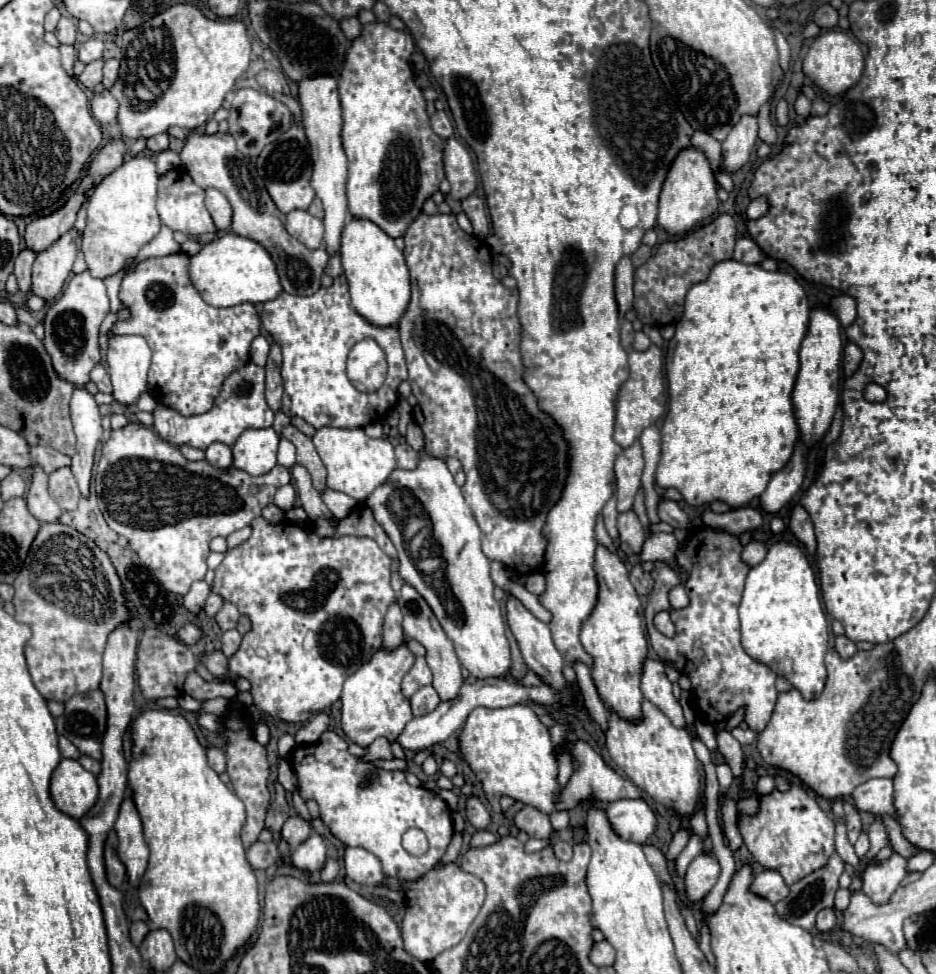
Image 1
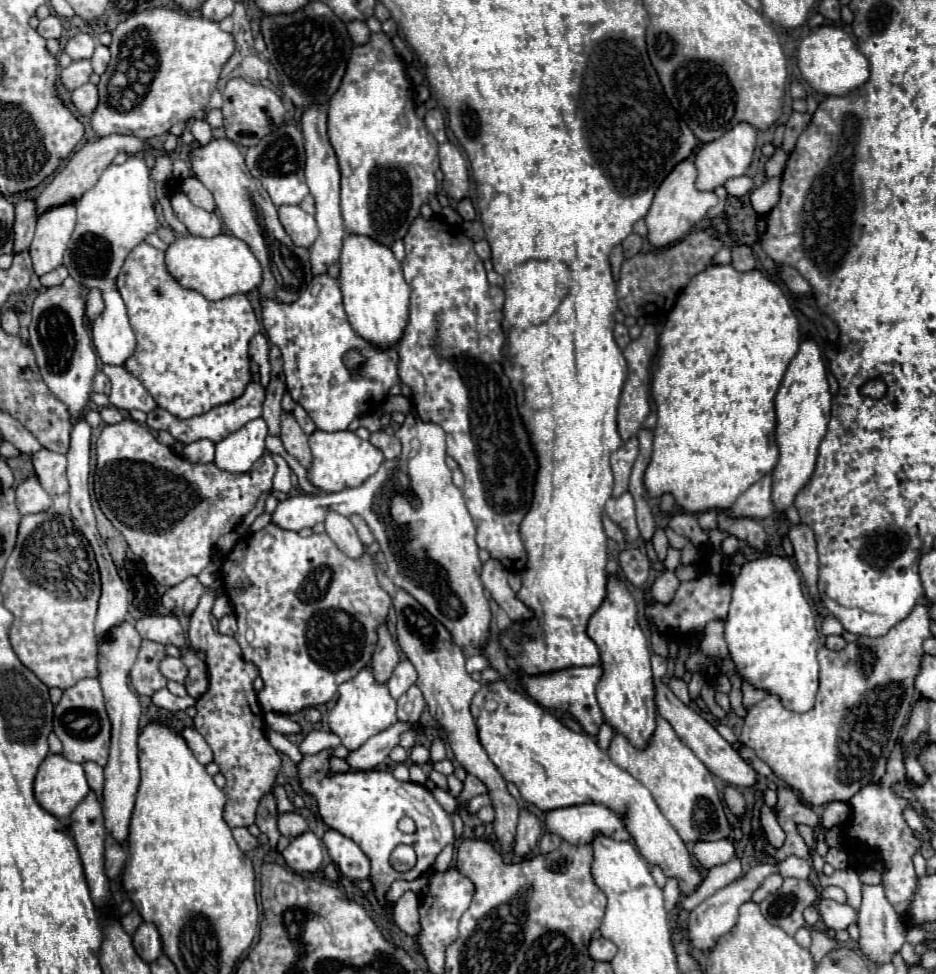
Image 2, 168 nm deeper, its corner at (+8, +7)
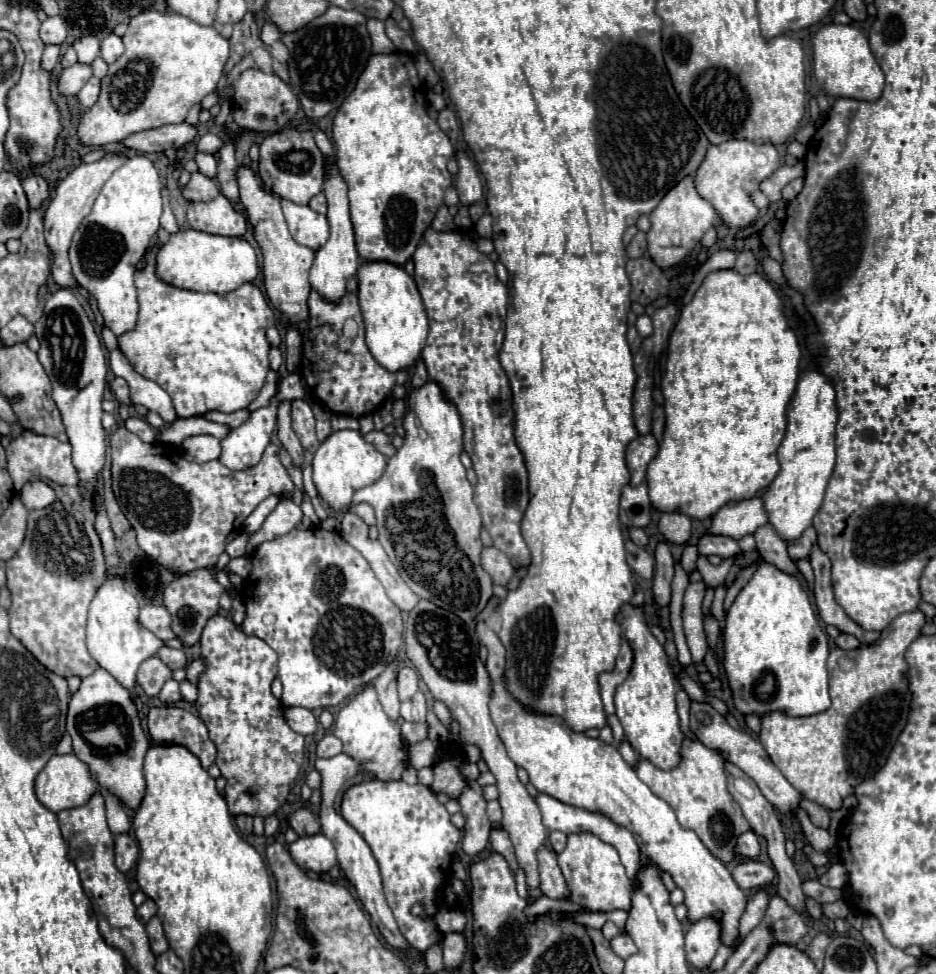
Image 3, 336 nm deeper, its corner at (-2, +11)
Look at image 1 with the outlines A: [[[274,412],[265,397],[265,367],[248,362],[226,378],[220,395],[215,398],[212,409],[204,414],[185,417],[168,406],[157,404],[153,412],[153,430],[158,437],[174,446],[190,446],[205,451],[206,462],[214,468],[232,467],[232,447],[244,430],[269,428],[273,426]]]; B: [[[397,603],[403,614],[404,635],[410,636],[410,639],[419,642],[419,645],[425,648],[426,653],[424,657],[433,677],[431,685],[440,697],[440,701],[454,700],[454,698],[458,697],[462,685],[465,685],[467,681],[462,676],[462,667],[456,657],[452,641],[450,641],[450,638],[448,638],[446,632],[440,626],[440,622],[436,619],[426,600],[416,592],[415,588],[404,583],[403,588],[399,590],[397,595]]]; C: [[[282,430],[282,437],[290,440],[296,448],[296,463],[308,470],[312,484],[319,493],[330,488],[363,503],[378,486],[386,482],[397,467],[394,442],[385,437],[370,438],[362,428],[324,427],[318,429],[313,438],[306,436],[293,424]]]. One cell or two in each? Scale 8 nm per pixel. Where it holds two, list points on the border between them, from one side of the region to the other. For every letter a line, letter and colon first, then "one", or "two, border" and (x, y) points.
A: two, border (230, 447), (220, 442), (214, 442), (204, 450)
B: one
C: two, border (313, 438), (312, 442), (315, 450), (325, 467), (325, 484), (327, 487)

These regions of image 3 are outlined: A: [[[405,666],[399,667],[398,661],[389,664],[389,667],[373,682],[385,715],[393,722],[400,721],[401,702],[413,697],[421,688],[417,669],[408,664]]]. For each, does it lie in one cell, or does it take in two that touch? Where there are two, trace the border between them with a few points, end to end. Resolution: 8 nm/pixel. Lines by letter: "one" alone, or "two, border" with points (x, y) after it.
A: two, border (398, 666), (395, 674), (395, 683), (397, 696), (401, 701)

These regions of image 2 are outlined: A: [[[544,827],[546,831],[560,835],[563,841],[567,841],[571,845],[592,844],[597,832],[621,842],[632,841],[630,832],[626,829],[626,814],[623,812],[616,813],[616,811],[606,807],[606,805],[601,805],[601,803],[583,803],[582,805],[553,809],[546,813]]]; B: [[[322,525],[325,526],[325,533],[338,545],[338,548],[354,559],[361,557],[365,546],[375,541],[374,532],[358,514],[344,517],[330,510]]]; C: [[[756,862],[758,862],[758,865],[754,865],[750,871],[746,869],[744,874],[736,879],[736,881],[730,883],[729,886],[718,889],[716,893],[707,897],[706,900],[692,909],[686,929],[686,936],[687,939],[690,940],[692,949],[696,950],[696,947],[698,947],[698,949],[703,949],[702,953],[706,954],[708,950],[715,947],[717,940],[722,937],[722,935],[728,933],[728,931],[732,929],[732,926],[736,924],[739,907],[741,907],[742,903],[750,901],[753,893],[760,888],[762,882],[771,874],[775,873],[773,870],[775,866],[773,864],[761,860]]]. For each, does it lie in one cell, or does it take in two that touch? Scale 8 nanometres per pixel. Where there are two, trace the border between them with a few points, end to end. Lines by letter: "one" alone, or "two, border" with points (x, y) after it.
A: one
B: two, border (349, 517), (357, 537), (365, 545)
C: one

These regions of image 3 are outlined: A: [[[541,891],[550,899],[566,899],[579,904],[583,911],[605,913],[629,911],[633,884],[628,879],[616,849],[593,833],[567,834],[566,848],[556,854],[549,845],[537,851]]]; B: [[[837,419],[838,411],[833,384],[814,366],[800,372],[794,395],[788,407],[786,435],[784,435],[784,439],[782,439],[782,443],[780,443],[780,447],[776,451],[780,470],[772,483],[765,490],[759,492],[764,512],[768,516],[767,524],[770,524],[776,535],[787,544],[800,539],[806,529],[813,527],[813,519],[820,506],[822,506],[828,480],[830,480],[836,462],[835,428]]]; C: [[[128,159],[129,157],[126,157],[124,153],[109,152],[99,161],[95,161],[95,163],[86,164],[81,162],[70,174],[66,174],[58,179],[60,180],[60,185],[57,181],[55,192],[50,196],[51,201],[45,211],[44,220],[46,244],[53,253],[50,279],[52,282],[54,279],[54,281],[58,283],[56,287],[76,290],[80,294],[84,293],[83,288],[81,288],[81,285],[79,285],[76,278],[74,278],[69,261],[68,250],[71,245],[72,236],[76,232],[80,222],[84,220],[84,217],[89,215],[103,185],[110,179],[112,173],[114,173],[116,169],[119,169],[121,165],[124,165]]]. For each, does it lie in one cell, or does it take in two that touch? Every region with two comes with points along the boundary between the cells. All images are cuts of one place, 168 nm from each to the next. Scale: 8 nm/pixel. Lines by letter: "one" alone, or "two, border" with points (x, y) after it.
A: two, border (558, 854), (557, 863), (570, 892), (569, 898)
B: one
C: one

